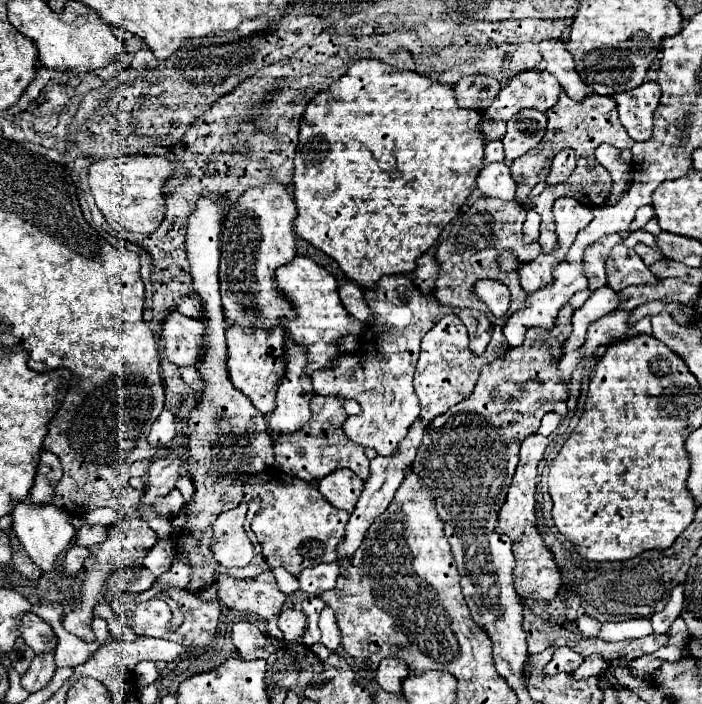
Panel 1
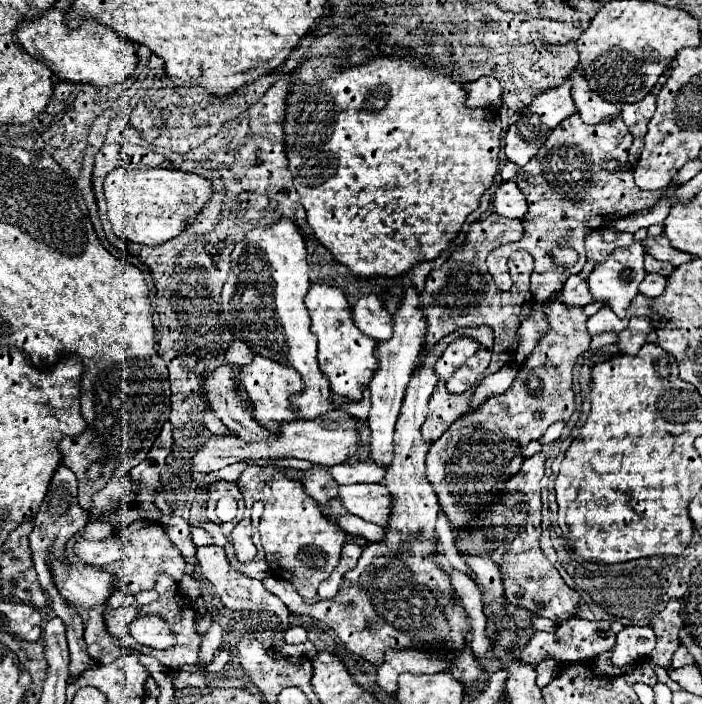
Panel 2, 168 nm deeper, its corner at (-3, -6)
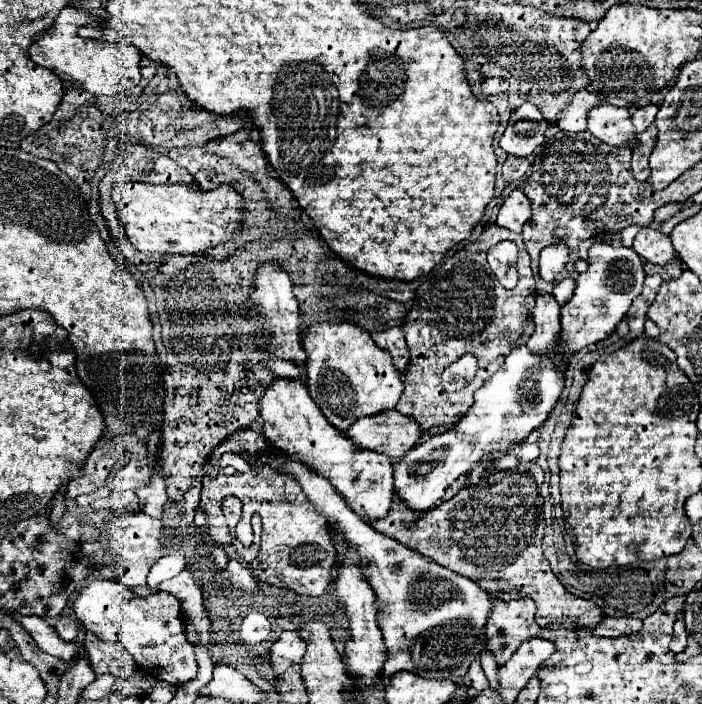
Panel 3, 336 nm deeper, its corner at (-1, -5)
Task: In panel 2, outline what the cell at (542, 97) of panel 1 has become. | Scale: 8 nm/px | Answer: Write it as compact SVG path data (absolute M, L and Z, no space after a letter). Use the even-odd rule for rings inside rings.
M564 82L564 86L558 86L556 90L548 90L544 94L538 94L530 108L526 108L526 114L538 114L542 122L550 128L556 128L562 120L576 114L576 106L572 100L572 82Z

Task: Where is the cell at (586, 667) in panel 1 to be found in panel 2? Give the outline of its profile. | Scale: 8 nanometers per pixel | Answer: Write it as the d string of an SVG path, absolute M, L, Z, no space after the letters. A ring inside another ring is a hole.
M626 626L616 640L612 664L614 666L626 666L632 664L636 658L644 658L654 648L656 636L652 634L652 628L644 626Z

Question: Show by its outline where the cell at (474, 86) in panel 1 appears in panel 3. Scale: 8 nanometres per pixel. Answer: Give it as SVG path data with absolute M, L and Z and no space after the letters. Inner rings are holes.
M484 79L482 81L482 93L484 95L496 95L496 93L506 93L508 89L508 81L506 79Z

